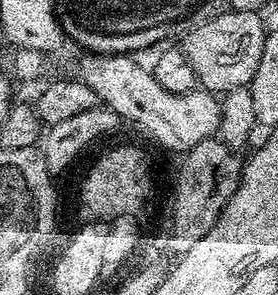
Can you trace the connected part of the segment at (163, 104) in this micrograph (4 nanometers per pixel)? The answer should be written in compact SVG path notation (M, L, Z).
M83 55L78 64L77 79L96 93L99 101L110 108L123 121L131 120L138 128L143 128L162 148L171 148L177 154L185 154L200 142L211 139L218 132L218 124L222 121L222 106L215 93L195 90L184 94L172 94L172 90L164 90L160 82L156 82L153 71L149 67L141 68L133 55L129 56L95 56Z

